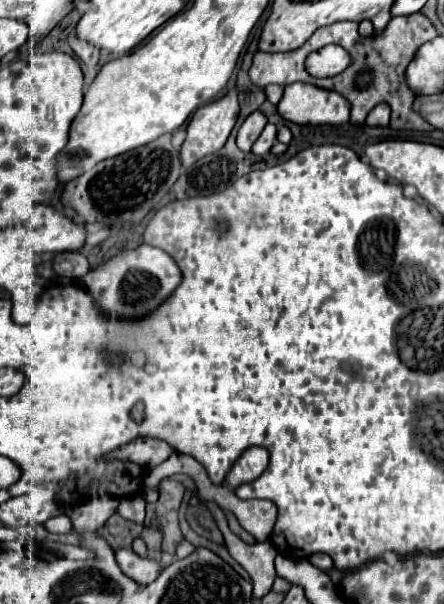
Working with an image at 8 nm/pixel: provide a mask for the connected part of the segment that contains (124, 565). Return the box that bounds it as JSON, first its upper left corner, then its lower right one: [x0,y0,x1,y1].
[116,549,160,585]

